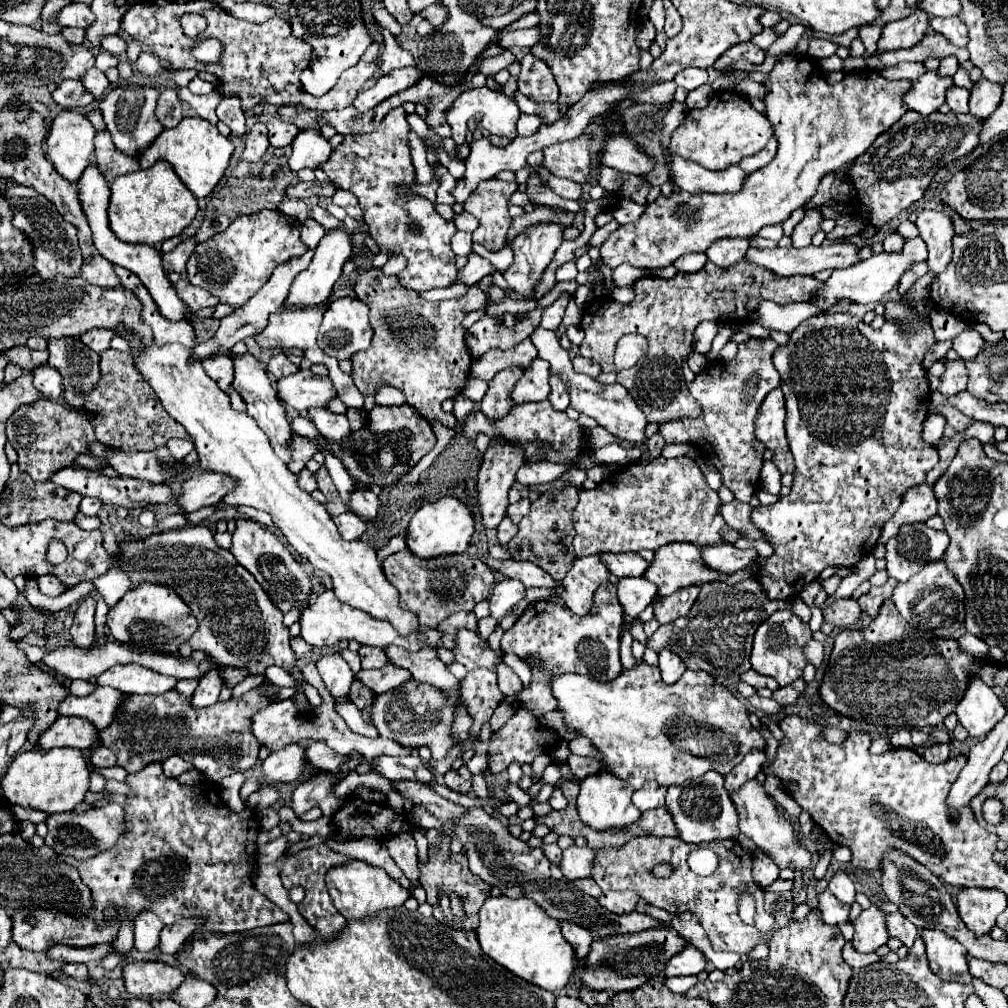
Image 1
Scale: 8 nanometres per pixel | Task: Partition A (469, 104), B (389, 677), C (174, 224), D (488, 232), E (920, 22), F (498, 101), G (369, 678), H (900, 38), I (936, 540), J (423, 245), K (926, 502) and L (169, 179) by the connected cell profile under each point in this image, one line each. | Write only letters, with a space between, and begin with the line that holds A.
A F
B G
C L
D
E H
I
J
K

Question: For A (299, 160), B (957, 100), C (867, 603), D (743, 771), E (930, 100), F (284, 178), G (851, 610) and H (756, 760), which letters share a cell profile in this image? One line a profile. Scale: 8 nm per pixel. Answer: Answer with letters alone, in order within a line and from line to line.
A
B
C
D H
E
F
G

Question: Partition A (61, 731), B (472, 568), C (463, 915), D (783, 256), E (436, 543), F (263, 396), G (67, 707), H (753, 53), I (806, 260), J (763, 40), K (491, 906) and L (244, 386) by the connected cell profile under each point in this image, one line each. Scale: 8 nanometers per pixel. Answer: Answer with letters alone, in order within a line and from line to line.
A
B
C
D I
E
F L
G
H
J
K

